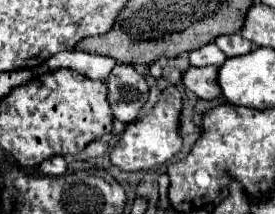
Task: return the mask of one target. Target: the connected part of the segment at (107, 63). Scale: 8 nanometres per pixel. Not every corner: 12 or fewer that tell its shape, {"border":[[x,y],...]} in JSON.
{"border":[[64,51],[48,67],[68,67],[90,79],[108,79],[116,61],[86,51]]}

